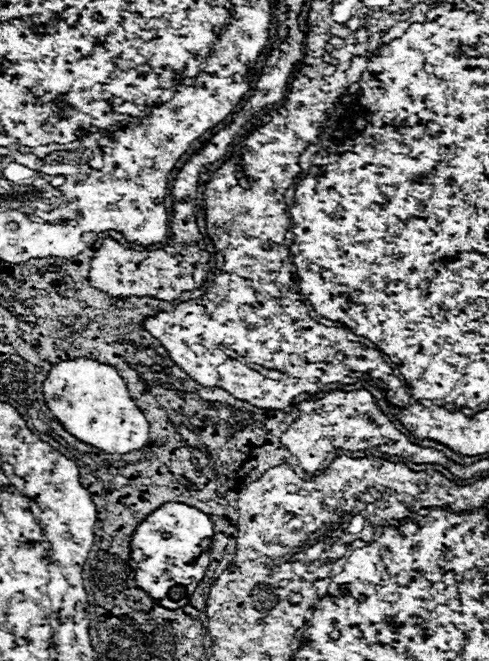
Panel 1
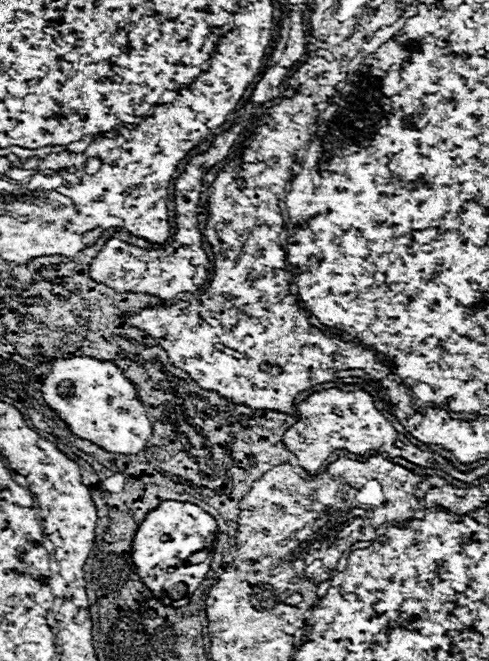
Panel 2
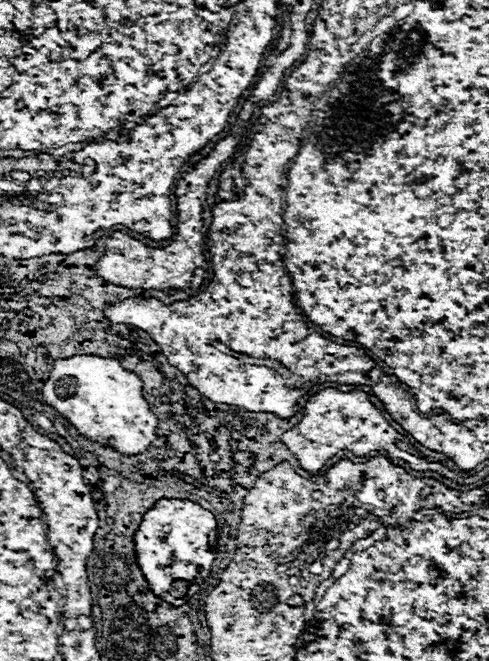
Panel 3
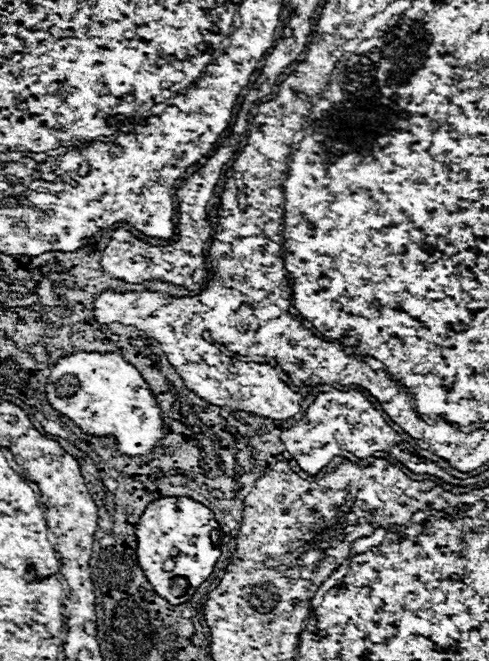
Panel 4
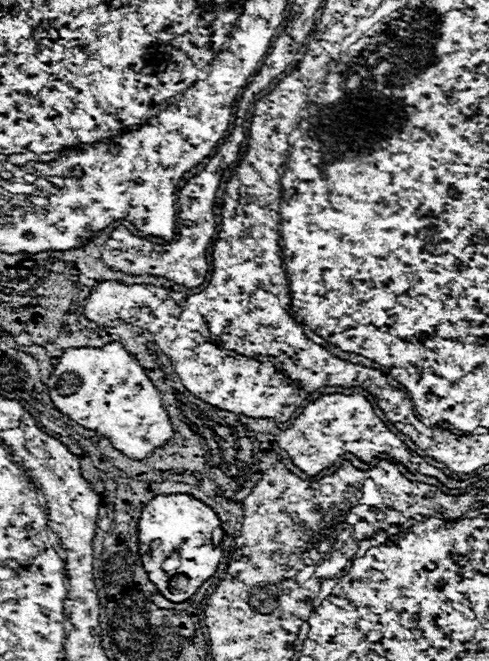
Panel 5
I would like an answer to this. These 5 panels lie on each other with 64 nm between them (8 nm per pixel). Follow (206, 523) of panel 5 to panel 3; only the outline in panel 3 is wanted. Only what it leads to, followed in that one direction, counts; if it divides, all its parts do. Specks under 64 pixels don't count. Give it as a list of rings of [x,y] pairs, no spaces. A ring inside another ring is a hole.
[[[162,498],[142,516],[142,522],[134,534],[136,564],[158,598],[172,606],[182,606],[192,594],[198,592],[198,586],[210,576],[216,558],[216,550],[208,544],[208,534],[216,528],[218,524],[214,514],[192,500]],[[174,580],[188,582],[188,594],[184,598],[170,596],[170,582]]]

